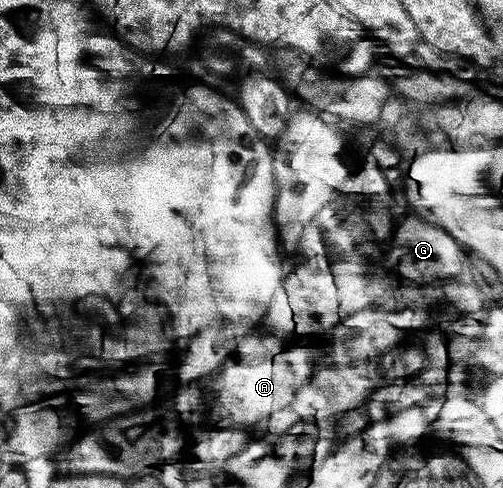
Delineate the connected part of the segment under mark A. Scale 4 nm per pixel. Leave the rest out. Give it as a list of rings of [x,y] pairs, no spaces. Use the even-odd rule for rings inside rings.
[[[290,344],[277,350],[267,358],[242,362],[229,360],[211,375],[212,382],[212,418],[220,428],[249,428],[256,426],[282,411],[289,411],[293,404],[294,395],[309,379],[316,368],[312,362],[312,354],[306,344]]]

